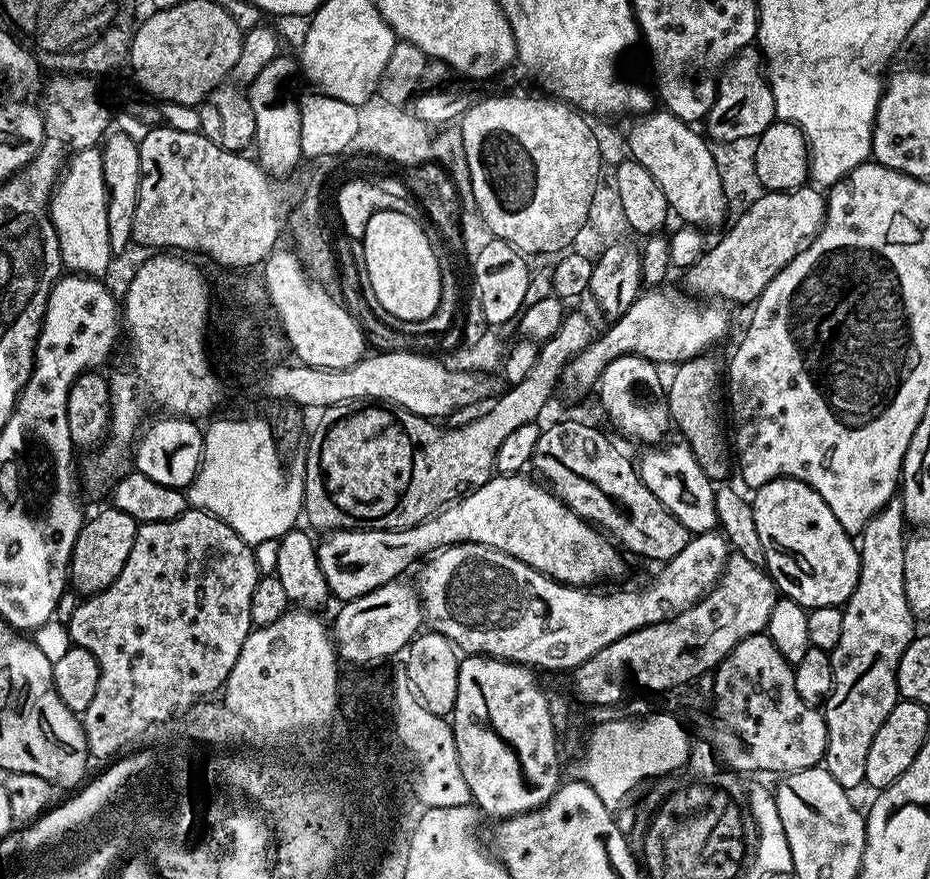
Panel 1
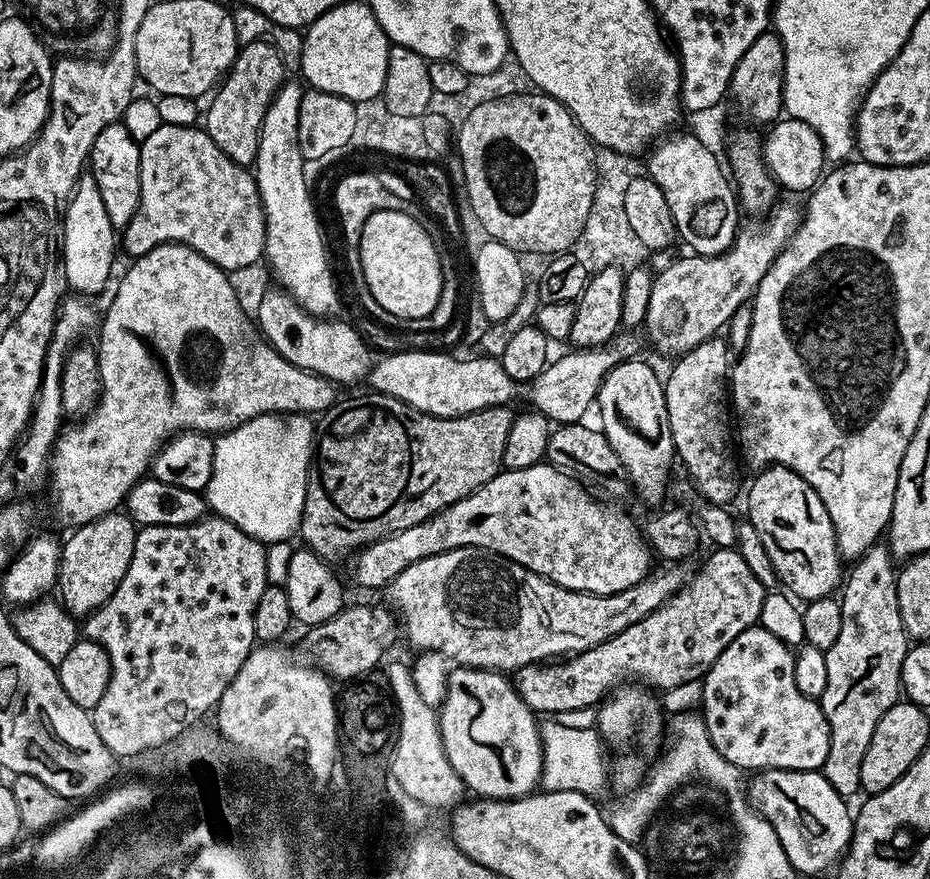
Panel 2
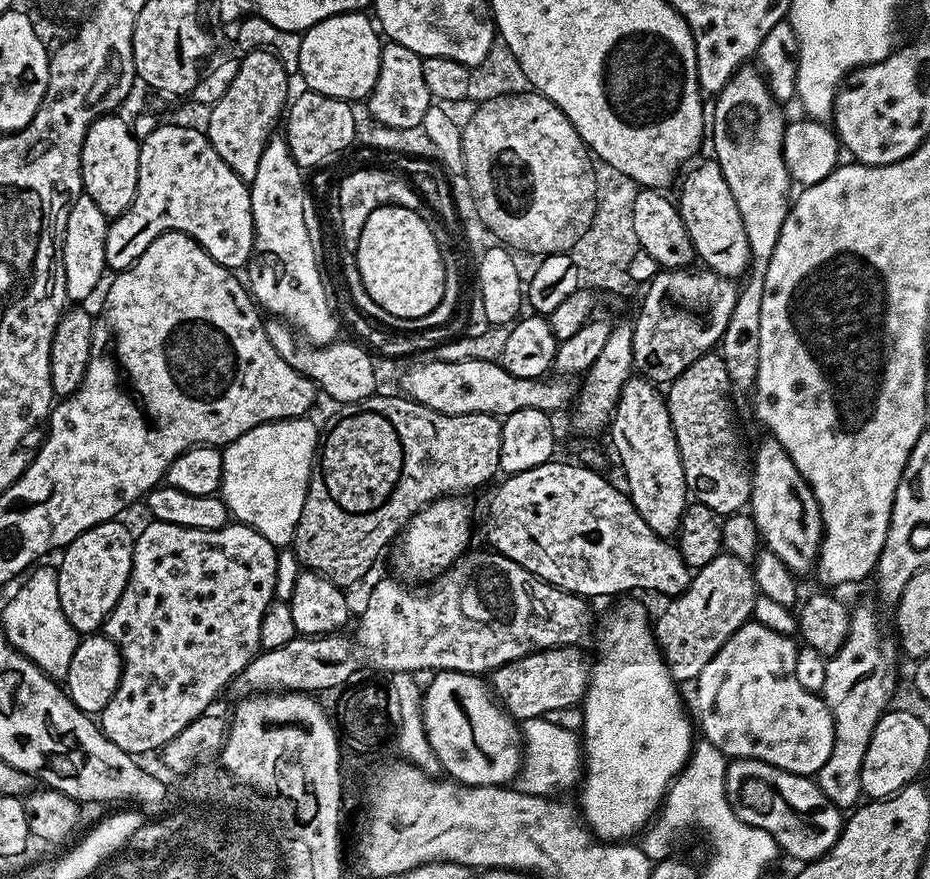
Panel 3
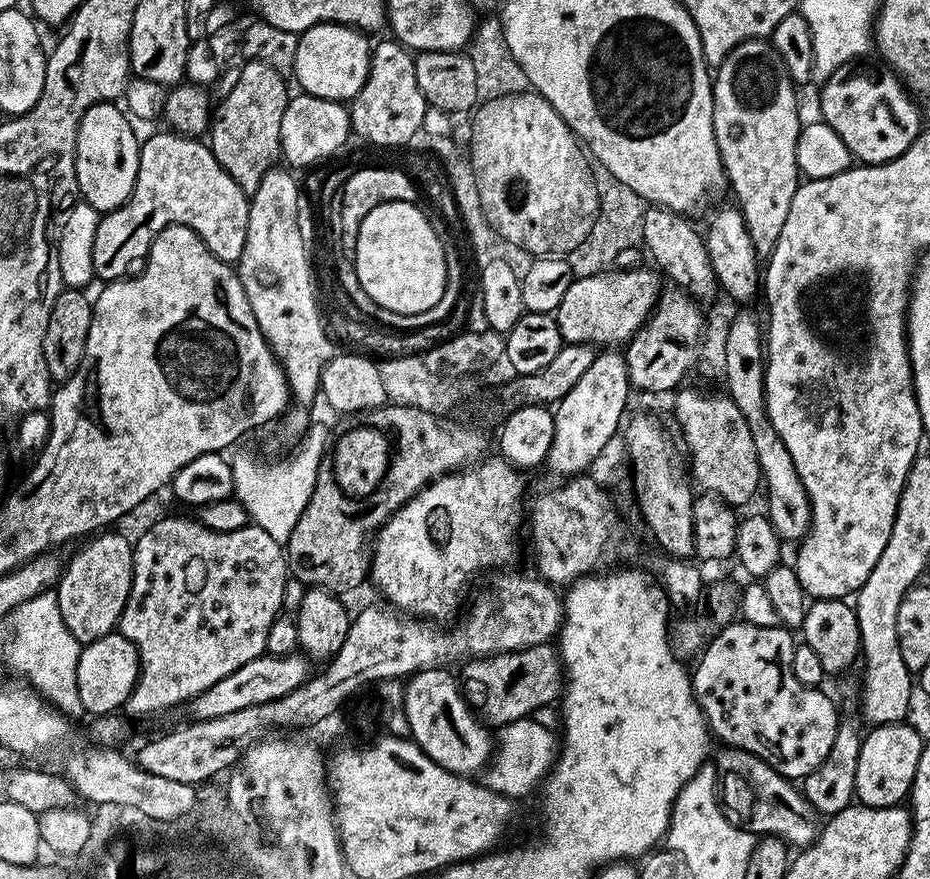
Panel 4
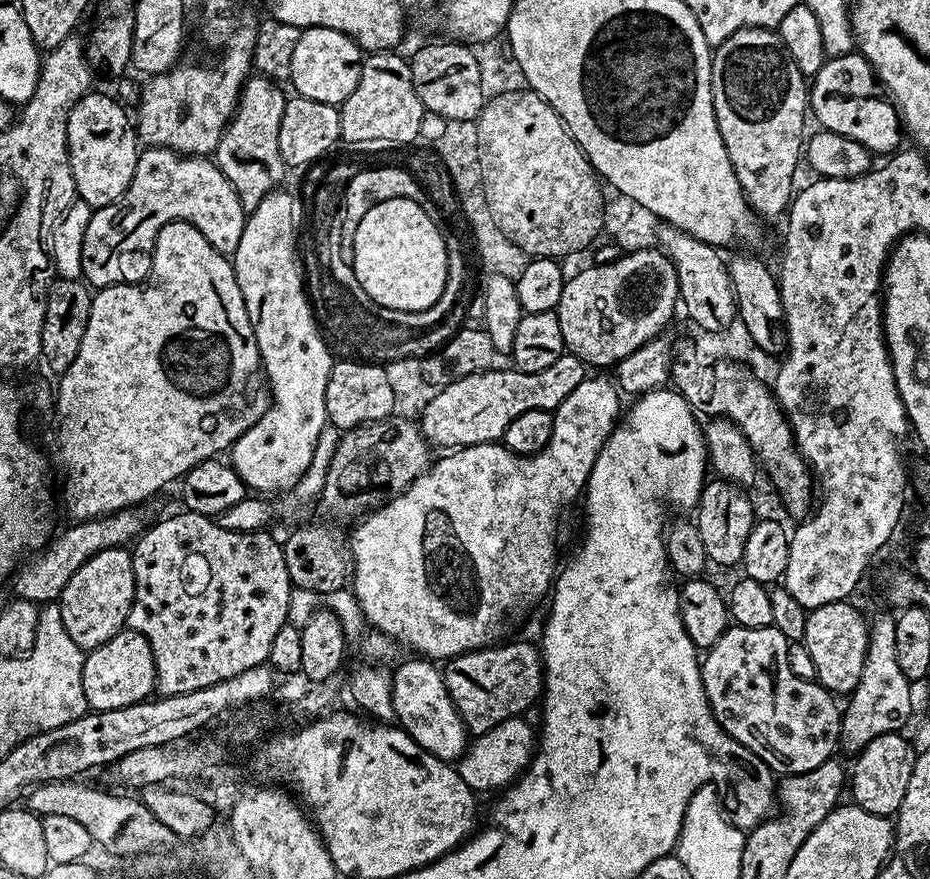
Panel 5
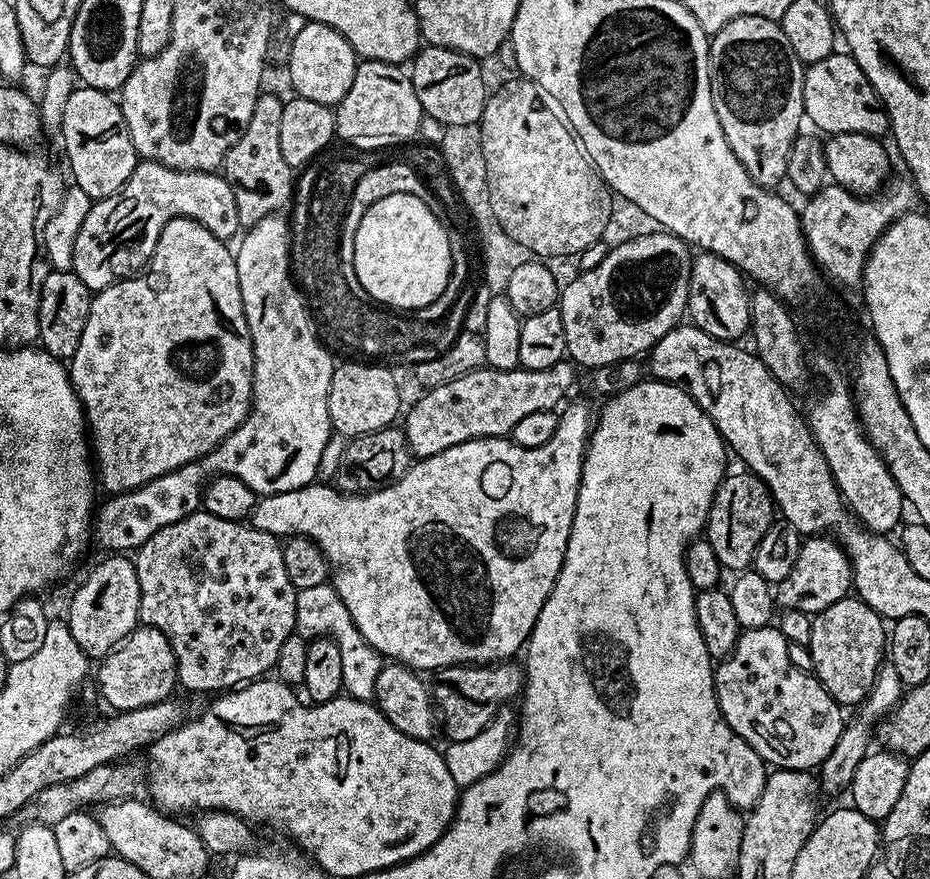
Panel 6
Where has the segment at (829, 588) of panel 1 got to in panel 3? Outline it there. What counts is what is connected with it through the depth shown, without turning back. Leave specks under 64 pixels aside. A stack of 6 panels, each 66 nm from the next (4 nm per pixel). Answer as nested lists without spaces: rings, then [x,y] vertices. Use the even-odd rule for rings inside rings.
[[[764,438],[756,448],[751,461],[752,495],[750,515],[760,531],[763,547],[778,554],[790,572],[811,573],[820,555],[820,544],[824,540],[824,523],[820,507],[812,493],[812,487],[802,478],[794,462],[777,440]]]

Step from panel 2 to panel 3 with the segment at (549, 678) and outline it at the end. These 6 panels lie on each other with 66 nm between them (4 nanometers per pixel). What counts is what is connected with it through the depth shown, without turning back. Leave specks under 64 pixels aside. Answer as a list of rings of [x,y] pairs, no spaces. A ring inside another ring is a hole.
[[[721,554],[713,558],[706,566],[695,569],[694,575],[689,579],[688,589],[680,596],[671,597],[665,603],[668,605],[665,606],[664,613],[657,620],[655,617],[654,620],[656,647],[659,648],[660,655],[663,656],[672,679],[677,682],[695,681],[702,666],[706,666],[706,662],[710,662],[710,658],[743,624],[752,620],[752,611],[757,595],[751,567],[738,558]],[[576,646],[544,648],[540,652],[531,652],[514,662],[506,662],[490,673],[492,695],[500,701],[505,712],[517,722],[530,718],[548,716],[560,712],[563,708],[572,708],[581,703],[588,690],[590,675],[589,657],[580,653]]]

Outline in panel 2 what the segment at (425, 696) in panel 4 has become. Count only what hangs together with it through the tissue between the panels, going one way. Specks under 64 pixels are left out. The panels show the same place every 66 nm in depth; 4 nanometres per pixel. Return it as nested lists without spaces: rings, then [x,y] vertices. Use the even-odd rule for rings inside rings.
[[[453,667],[448,674],[448,691],[445,694],[444,702],[438,708],[438,717],[440,723],[441,742],[445,748],[446,758],[454,770],[460,775],[465,789],[469,793],[475,794],[480,798],[490,800],[513,800],[515,796],[527,796],[537,791],[540,782],[540,771],[542,770],[542,746],[540,745],[540,726],[537,713],[530,711],[526,702],[516,692],[516,685],[507,675],[501,674],[495,670],[486,668],[461,668]]]

